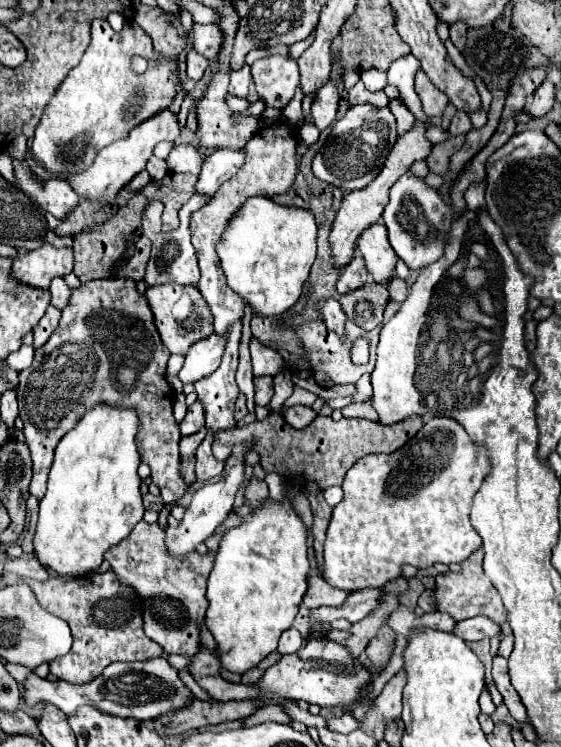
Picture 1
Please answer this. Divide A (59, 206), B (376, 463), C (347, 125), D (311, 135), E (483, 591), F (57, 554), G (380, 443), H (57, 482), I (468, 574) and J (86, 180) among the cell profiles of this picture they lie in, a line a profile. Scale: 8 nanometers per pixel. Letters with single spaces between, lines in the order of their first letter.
A
B
C
D
E I
F H
G
J

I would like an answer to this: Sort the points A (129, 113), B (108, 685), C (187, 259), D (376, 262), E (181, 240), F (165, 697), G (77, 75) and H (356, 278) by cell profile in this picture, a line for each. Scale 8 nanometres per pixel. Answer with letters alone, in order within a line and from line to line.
A G
B F
C E
D
H

